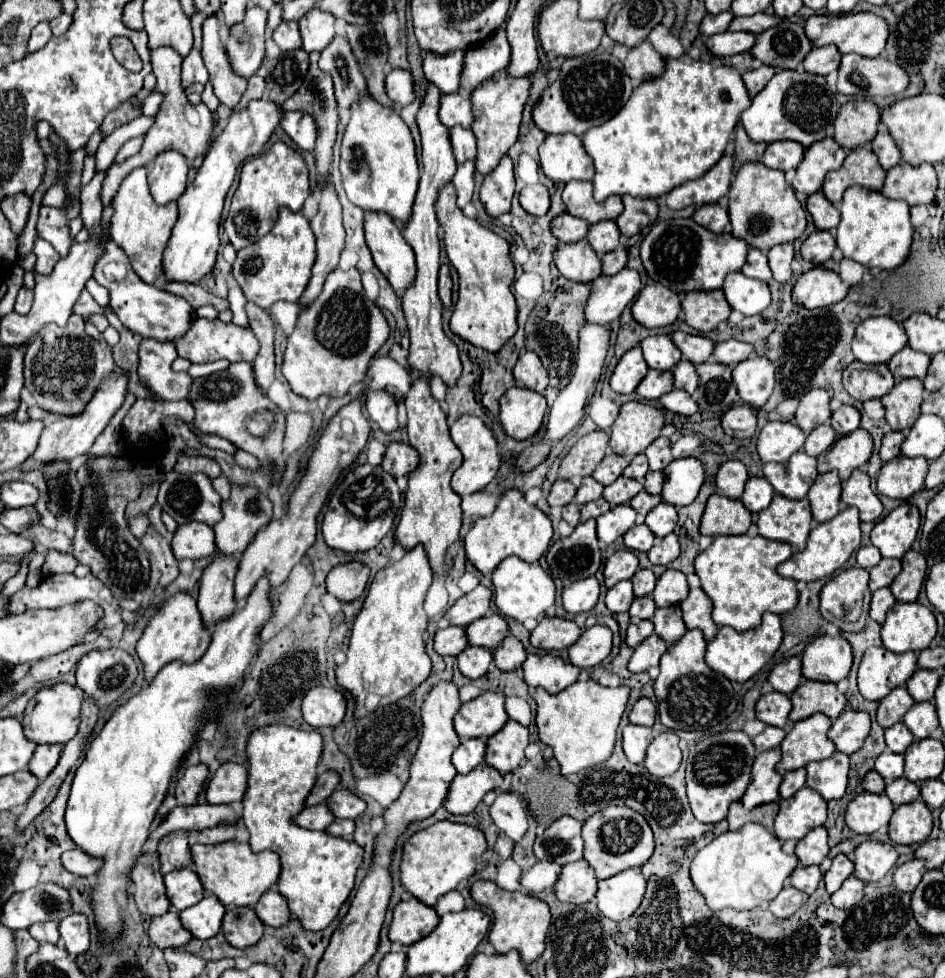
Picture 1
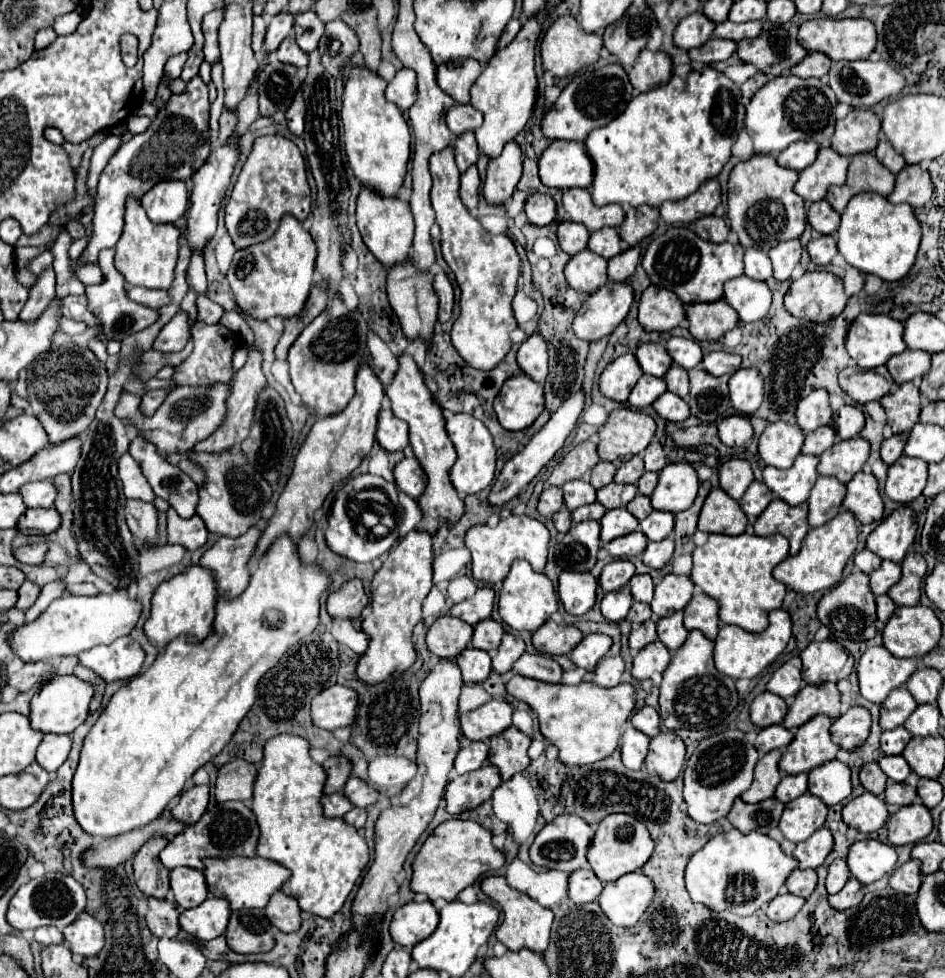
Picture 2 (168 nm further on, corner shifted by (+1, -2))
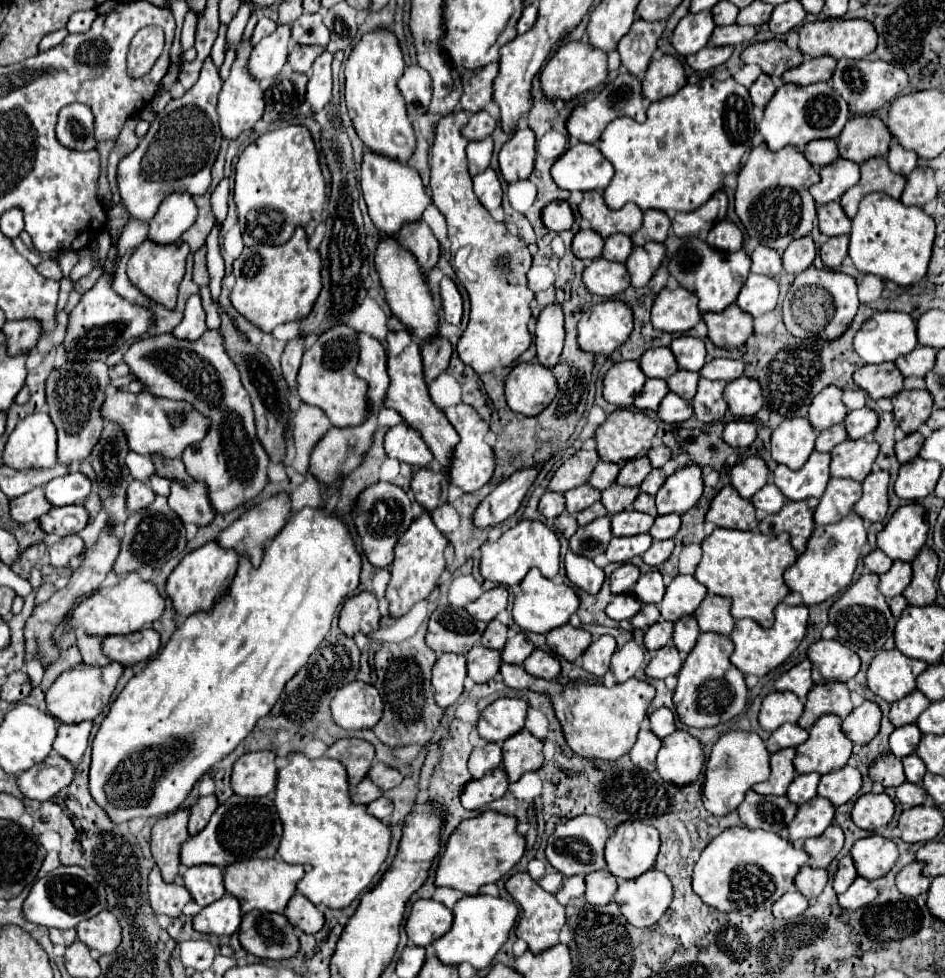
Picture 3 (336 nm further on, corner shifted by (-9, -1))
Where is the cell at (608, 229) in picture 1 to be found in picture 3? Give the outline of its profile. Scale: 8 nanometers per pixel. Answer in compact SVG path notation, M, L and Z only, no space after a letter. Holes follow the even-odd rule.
M615 233L615 235L609 235L609 237L605 239L603 257L609 259L609 261L625 263L625 259L629 257L631 251L633 251L633 243L631 243L631 237L629 237L629 235Z

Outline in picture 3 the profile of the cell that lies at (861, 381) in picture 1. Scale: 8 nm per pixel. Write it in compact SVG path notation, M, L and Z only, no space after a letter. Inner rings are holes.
M895 363L863 365L853 373L853 381L875 401L881 397L893 397L903 389L903 375Z

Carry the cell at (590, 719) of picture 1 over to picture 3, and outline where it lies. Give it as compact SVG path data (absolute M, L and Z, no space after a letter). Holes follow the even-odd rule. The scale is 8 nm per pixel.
M505 663L501 665L501 675L505 685L511 689L529 689L547 695L555 709L555 717L563 729L563 737L567 745L571 747L573 753L585 759L615 761L621 755L625 755L635 745L641 721L645 719L647 707L655 697L655 687L639 679L629 679L613 687L605 687L601 683L561 685L557 681L537 679L525 673L521 665L505 665Z

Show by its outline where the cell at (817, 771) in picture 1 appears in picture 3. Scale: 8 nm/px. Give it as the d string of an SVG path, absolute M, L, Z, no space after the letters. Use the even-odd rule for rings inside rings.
M845 765L821 777L817 793L829 799L835 807L847 803L861 789L861 773L857 767Z

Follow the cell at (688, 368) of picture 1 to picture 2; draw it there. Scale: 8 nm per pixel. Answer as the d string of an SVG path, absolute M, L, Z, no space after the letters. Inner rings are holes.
M673 364L667 370L667 374L663 376L663 380L665 380L669 392L673 392L673 394L677 394L681 398L685 398L689 394L689 378L687 378L687 370L685 368Z

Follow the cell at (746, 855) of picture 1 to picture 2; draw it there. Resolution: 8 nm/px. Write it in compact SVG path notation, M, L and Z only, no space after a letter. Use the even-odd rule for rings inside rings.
M733 828L713 836L699 852L691 856L685 870L685 882L693 902L701 902L715 912L731 910L739 916L751 916L779 894L779 888L795 868L797 860L787 856L767 834L741 834Z

